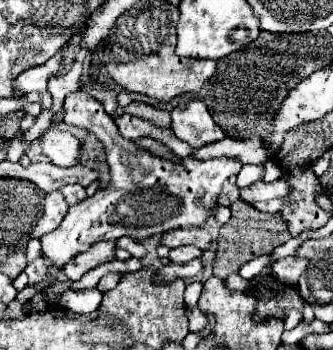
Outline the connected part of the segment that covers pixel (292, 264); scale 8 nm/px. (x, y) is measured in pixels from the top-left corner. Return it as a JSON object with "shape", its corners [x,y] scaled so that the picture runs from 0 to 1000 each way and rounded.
{"shape":[[[853,734],[853,740],[835,740],[817,757],[817,780],[847,809],[889,814],[895,809],[895,791],[919,769],[919,757],[925,757],[925,740],[913,740],[913,734]]]}

